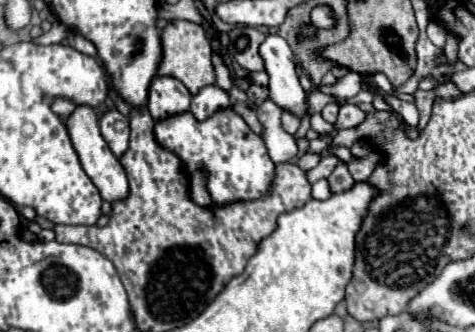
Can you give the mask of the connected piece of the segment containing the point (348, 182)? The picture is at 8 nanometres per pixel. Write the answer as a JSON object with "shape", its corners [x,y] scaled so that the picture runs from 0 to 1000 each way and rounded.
{"shape":[[[714,491],[714,497],[705,503],[705,515],[688,533],[688,545],[693,545],[693,557],[697,557],[697,575],[701,575],[701,581],[726,575],[726,569],[735,569],[735,563],[747,551],[726,491]]]}

